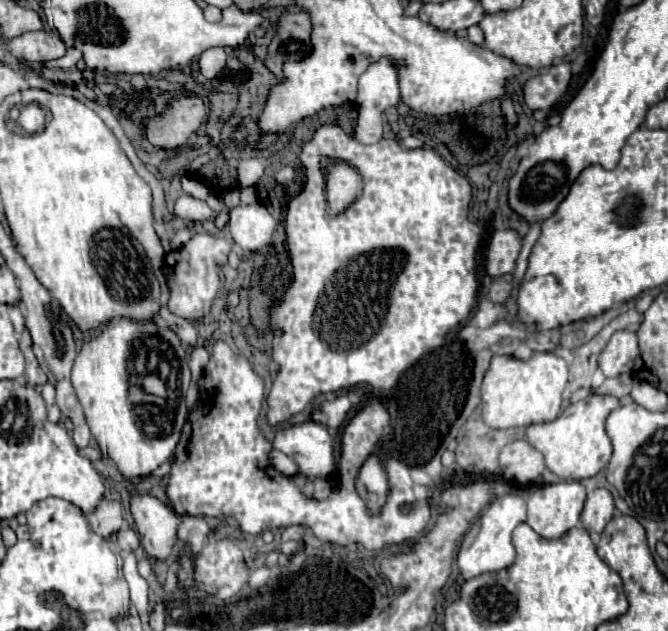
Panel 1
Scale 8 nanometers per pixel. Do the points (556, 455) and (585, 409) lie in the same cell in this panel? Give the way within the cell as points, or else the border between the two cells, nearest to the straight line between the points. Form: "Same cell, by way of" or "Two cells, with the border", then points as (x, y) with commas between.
Same cell, by way of (572, 431)

